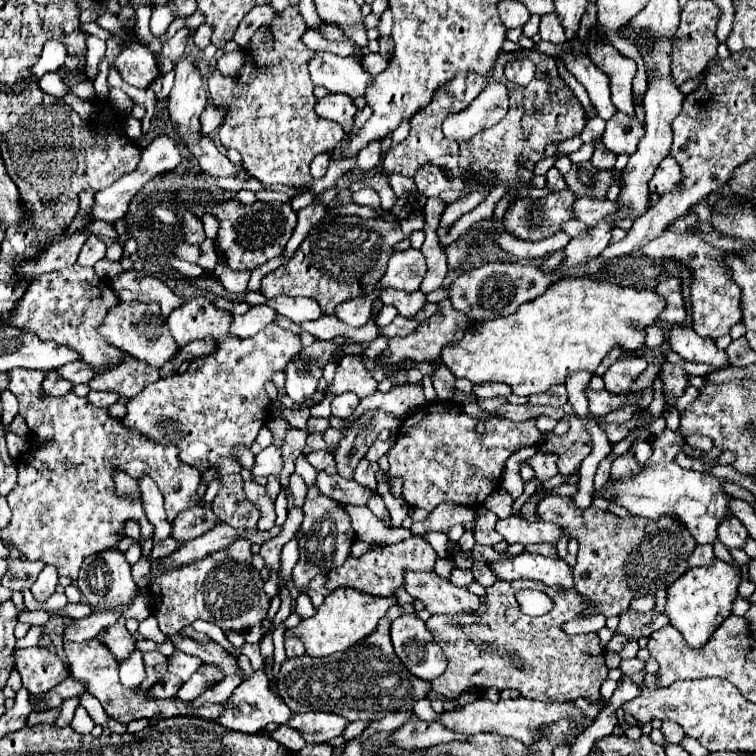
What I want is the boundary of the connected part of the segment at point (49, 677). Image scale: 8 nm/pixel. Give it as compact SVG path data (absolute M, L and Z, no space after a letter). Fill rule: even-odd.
M27 648L15 652L15 670L31 694L43 694L63 682L69 672L63 662L45 648Z

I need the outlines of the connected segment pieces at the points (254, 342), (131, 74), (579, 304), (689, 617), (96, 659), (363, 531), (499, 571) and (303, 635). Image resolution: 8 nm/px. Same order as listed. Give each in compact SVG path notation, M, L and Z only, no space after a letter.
M197 296L181 308L175 308L167 318L167 326L177 346L187 346L193 340L211 336L215 350L191 360L183 374L157 380L151 388L133 396L127 402L123 426L127 430L137 430L157 444L175 444L179 448L179 460L195 466L199 472L217 466L223 488L211 504L213 512L233 528L257 528L259 510L243 494L243 466L237 462L235 450L239 446L251 448L257 432L265 426L271 404L265 384L271 382L277 370L287 370L291 358L301 352L301 340L297 334L279 328L275 322L267 324L253 338L237 338L229 334L231 322L233 314L217 308L205 296Z
M139 40L125 42L125 48L115 58L115 68L121 78L135 88L149 88L159 76L155 54Z
M567 278L547 288L547 292L527 304L521 304L515 314L507 318L495 318L487 322L473 322L467 334L455 346L447 346L441 352L443 364L455 374L455 378L467 378L473 384L481 382L505 382L517 396L531 396L545 392L551 386L565 384L567 376L577 370L595 372L599 362L613 350L639 350L645 346L647 326L659 322L659 314L665 308L663 296L655 288L623 288L611 282L599 282L591 278Z
M715 560L711 566L689 568L675 584L671 584L671 588L667 590L665 614L669 616L669 624L681 632L687 646L703 648L707 644L711 634L731 614L739 582L741 582L739 566Z
M95 638L85 640L85 642L63 642L63 650L67 656L67 664L69 664L69 672L71 676L75 676L77 680L85 682L85 688L89 694L93 694L101 706L105 708L105 714L127 724L135 718L171 718L171 716L179 716L179 714L195 714L201 718L209 718L209 720L217 720L219 712L223 712L223 702L221 704L203 704L203 706L193 706L193 702L185 702L179 698L151 698L149 690L141 690L141 688L125 688L119 682L119 662L115 660L115 656L111 656L111 650L103 644L99 644Z
M347 504L343 508L351 516L351 524L353 524L357 538L371 546L391 546L391 544L397 544L411 536L409 528L403 528L403 526L391 528L391 526L383 524L383 520L379 520L367 506L349 506Z
M521 552L509 560L493 562L491 568L499 580L529 578L561 590L575 590L575 582L571 580L573 568L561 558L545 558L539 554Z
M337 588L317 608L315 616L299 622L297 628L288 629L284 637L285 639L292 636L301 638L309 656L329 656L335 652L343 652L353 644L357 644L359 640L363 640L363 636L369 636L371 632L375 632L379 620L395 604L397 600L393 596L383 598L383 596L363 594L353 588Z

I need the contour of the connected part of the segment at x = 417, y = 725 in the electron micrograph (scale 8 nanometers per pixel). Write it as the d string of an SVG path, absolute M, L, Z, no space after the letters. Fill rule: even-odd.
M415 720L401 726L395 732L395 736L391 736L391 740L401 748L431 748L431 746L451 742L451 740L469 740L469 736L449 730L437 722Z

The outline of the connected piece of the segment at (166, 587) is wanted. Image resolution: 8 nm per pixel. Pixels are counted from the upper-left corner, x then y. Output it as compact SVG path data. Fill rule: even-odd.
M245 538L235 540L235 544L203 560L159 576L155 580L155 590L151 590L151 596L159 628L169 636L177 634L197 618L209 620L223 630L243 632L265 618L271 602L263 592L263 580L259 572L255 568L251 570L251 542Z

